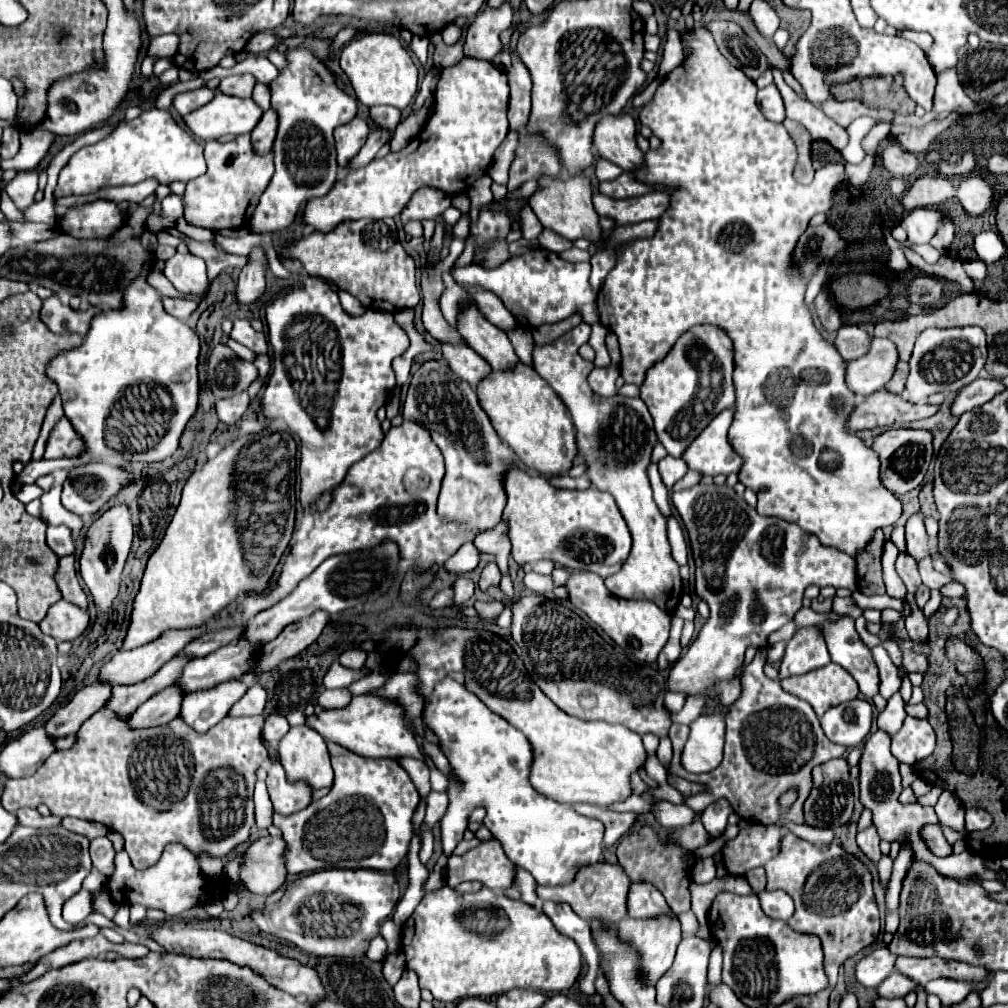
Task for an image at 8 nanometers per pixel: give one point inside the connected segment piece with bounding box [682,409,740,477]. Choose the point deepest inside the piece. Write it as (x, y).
(709, 453)

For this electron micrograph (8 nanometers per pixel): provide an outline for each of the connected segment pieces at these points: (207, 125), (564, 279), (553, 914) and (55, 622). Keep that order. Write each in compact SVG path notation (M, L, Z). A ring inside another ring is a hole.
M216 91L210 103L184 115L182 119L198 139L212 141L222 135L250 133L260 117L262 109L252 99L228 97Z
M530 249L522 255L512 255L496 269L468 265L464 269L454 269L452 275L456 283L478 283L494 291L520 325L536 327L544 323L556 323L576 311L580 311L588 323L598 321L596 291L592 291L588 283L590 263L568 263L560 259L558 253L550 253L546 249Z
M544 901L544 913L548 919L552 919L554 927L562 933L572 937L578 947L582 947L582 957L586 961L586 975L580 977L578 989L582 995L594 995L594 979L600 971L600 953L592 937L592 927L588 921L580 919L568 903L554 903L554 901Z
M60 599L40 621L40 629L56 641L72 641L82 635L82 631L88 627L88 621L88 611L82 611L80 607Z

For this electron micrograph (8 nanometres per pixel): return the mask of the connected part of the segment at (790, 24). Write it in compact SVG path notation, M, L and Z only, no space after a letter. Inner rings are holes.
M786 5L778 7L778 15L780 15L780 25L790 31L790 41L786 45L786 51L788 51L788 55L792 55L794 43L798 41L802 31L808 27L810 15L804 9L792 9L792 7L786 7Z

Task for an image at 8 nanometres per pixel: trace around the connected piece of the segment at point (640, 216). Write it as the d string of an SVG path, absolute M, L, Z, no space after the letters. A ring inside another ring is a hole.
M598 191L592 195L592 203L600 217L610 217L616 221L616 225L634 225L658 219L660 213L664 213L664 209L668 207L668 197L660 191L652 191L638 197L612 199Z

